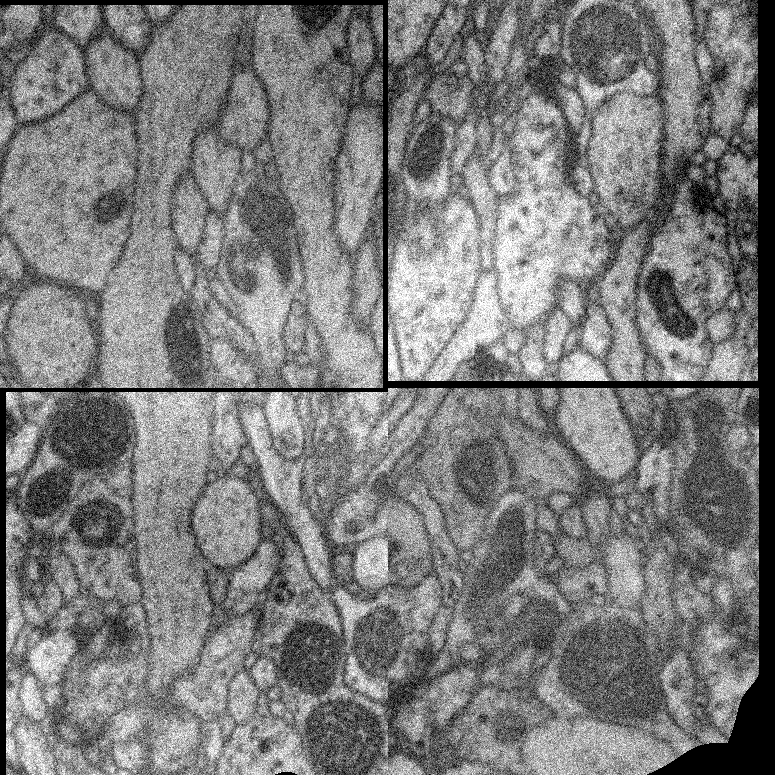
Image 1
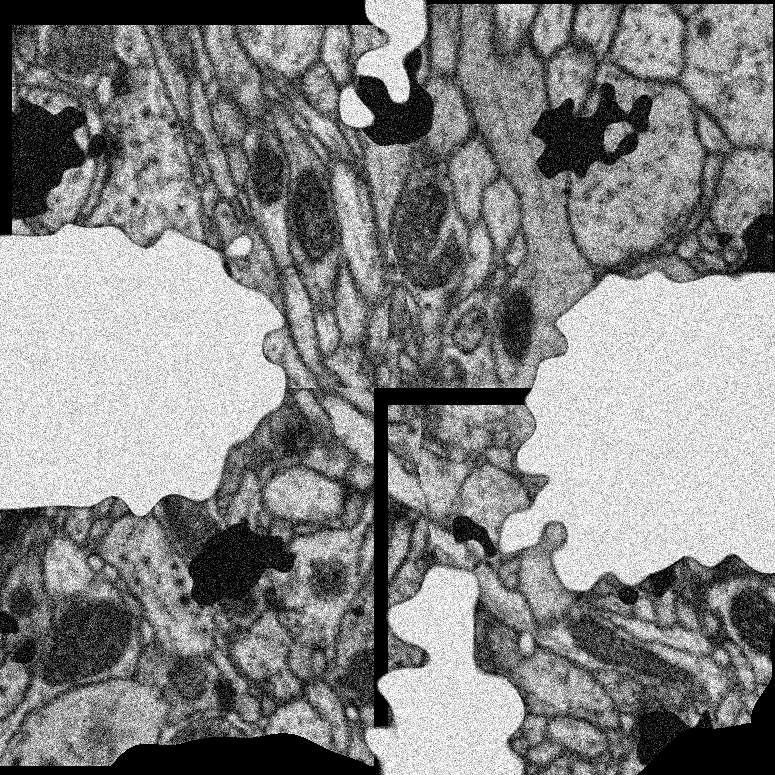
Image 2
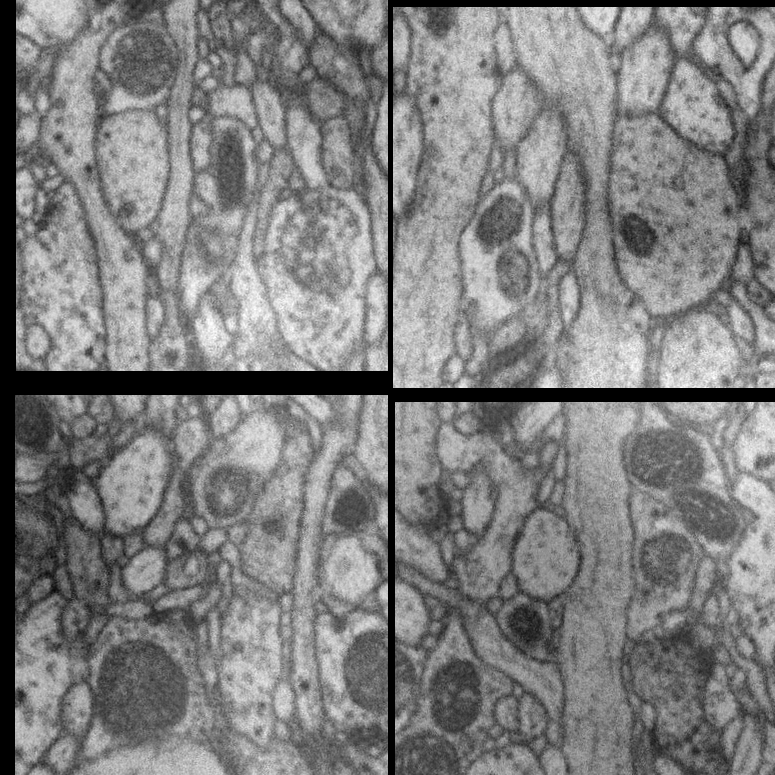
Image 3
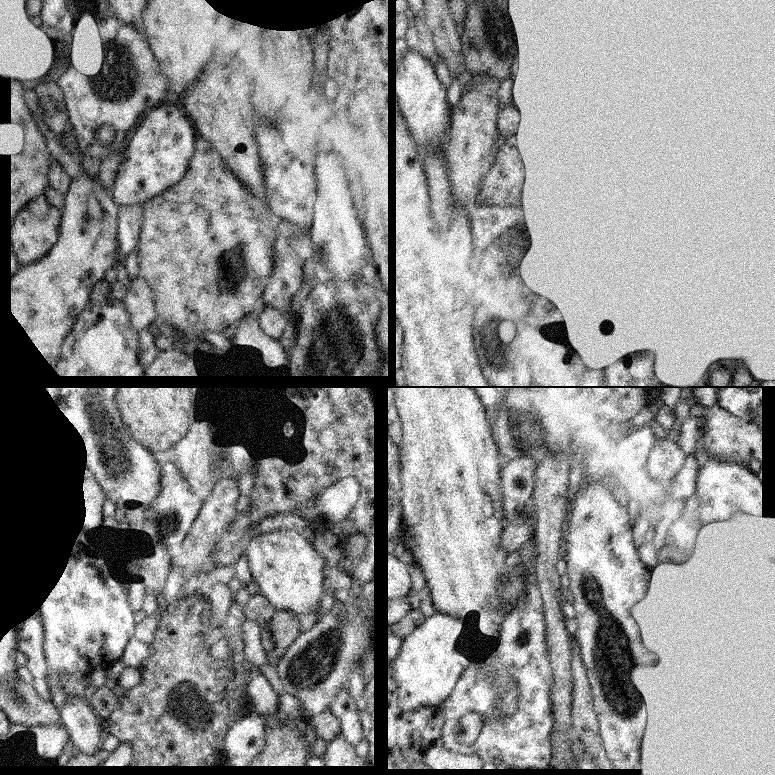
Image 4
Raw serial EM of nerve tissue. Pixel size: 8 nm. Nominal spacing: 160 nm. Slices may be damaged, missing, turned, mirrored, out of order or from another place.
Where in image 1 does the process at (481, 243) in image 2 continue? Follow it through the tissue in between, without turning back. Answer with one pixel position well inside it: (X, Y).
(211, 245)

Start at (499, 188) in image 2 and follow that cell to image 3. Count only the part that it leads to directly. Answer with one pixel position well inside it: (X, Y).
(566, 206)

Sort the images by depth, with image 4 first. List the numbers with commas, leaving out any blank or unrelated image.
4, 3, 1, 2

